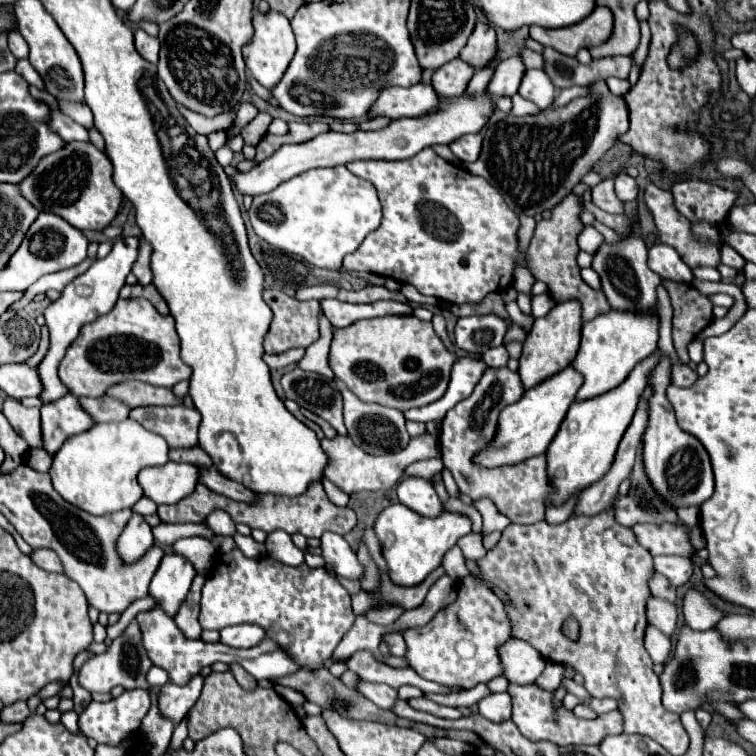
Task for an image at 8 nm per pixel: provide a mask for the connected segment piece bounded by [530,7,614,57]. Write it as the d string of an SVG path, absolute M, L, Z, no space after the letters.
M596 7L580 23L562 29L544 29L538 25L530 27L530 37L540 45L548 45L568 57L576 57L578 49L602 45L612 37L614 15L608 7Z

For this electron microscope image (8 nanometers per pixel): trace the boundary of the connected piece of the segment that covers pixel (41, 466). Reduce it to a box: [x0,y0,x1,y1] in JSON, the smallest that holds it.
[26,449,52,471]

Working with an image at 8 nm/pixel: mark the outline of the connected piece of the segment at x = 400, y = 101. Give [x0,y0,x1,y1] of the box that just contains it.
[368,85,438,119]

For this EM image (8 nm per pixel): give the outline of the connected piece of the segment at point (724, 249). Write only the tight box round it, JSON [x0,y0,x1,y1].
[720,243,744,269]

